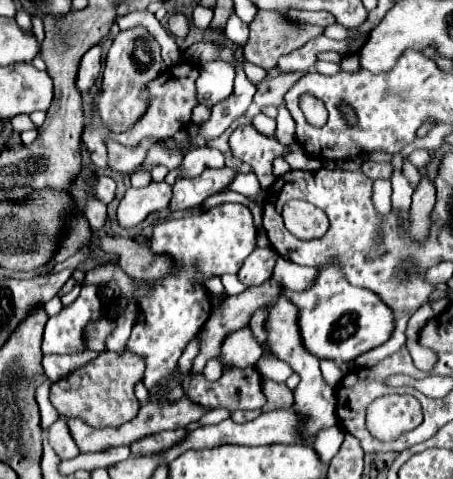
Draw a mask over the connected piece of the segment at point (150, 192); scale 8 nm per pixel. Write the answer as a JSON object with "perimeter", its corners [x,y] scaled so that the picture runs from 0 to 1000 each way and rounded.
{"perimeter":[[[333,380],[320,392],[285,392],[258,434],[258,468],[267,476],[298,476],[329,447],[364,438],[377,418],[377,388],[364,380]]]}

